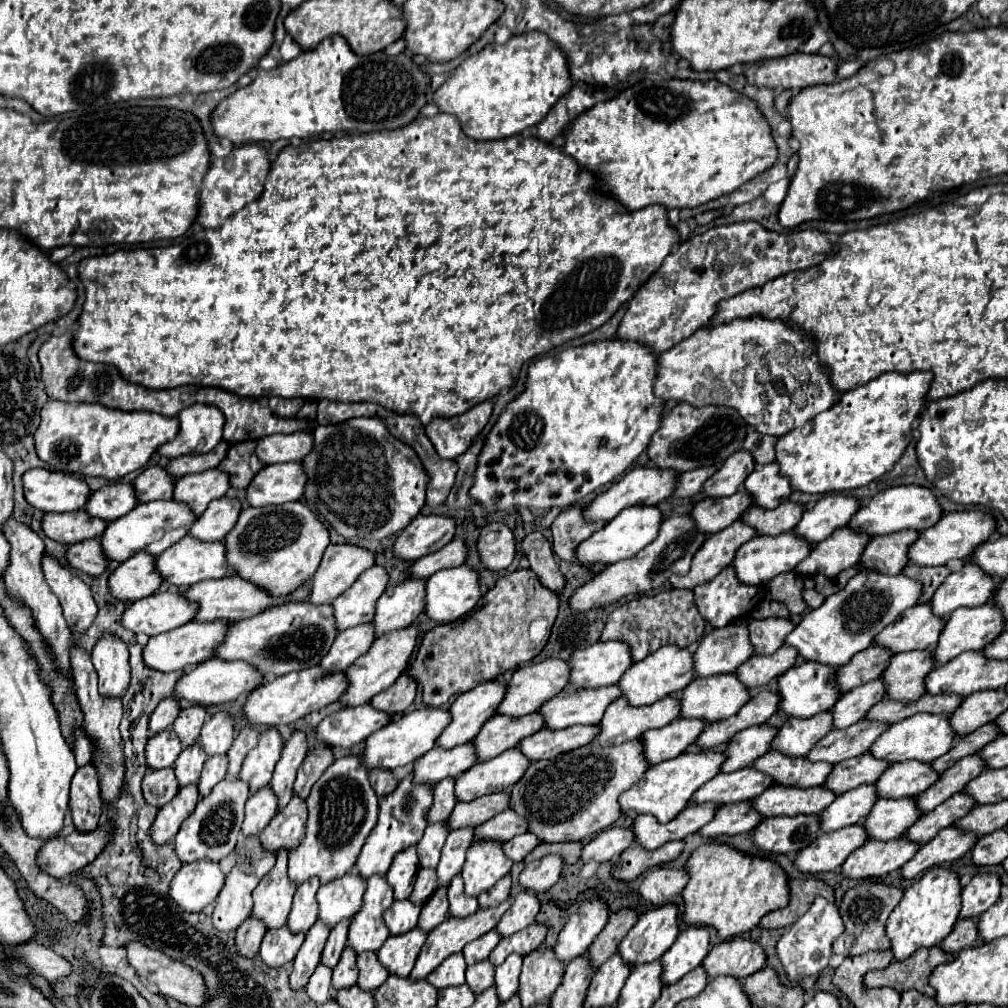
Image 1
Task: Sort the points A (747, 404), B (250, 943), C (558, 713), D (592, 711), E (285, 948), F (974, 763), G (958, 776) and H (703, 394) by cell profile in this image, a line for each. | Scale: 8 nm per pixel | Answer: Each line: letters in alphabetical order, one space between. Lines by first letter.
A H
B
C D
E
F G

